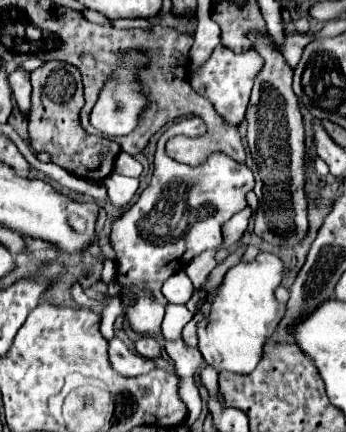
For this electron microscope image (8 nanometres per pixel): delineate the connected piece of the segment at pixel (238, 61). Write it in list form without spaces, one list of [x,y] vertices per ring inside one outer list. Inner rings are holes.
[[[218,45],[210,59],[202,63],[190,77],[190,83],[194,91],[202,97],[206,97],[212,103],[216,112],[224,120],[233,126],[237,126],[244,118],[250,101],[250,91],[254,85],[254,79],[258,75],[258,69],[262,67],[264,59],[258,57],[256,49],[248,49],[244,53],[234,53],[224,45]]]

